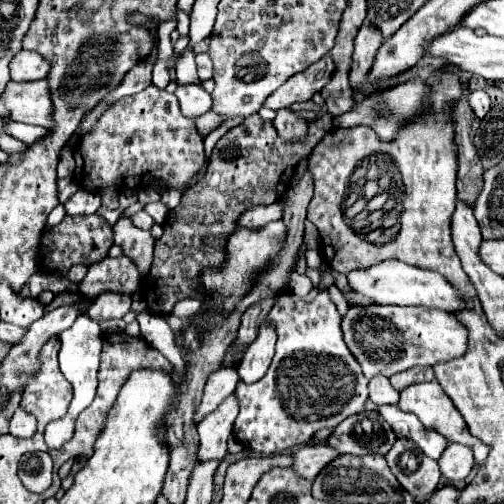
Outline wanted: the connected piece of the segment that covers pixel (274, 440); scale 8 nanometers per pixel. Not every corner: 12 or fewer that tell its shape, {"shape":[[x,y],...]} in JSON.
{"shape":[[327,290],[267,320],[267,374],[237,382],[233,436],[257,454],[359,414],[367,378]]}

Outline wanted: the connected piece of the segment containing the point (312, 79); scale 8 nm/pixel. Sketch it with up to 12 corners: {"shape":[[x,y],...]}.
{"shape":[[327,54],[293,74],[263,102],[271,110],[287,108],[329,82],[333,60]]}

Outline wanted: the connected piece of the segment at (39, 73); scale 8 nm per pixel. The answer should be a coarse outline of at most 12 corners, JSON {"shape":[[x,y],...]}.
{"shape":[[29,50],[11,60],[11,80],[41,80],[49,62]]}

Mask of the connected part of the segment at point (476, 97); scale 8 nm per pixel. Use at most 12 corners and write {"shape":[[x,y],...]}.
{"shape":[[473,90],[469,104],[475,116],[485,118],[489,100],[485,90]]}

